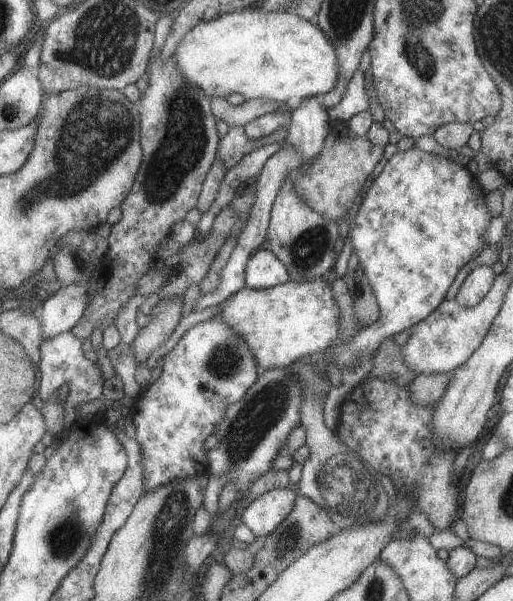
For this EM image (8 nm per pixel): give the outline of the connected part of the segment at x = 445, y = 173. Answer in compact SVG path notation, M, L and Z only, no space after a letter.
M412 147L404 151L397 151L386 161L382 171L372 180L354 219L347 221L344 227L344 234L350 236L351 245L353 247L352 251L355 251L359 266L363 269L363 273L366 274L367 280L370 282L372 291L374 292L380 309L379 316L378 319L373 321L369 326L358 330L349 340L333 345L331 358L338 368L342 369L346 367L346 365L354 363L354 359L356 359L358 363L363 363L365 357L368 357L368 355L376 351L382 339L386 336L391 337L392 335L396 335L396 333L400 333L403 329L409 329L414 324L422 321L431 311L434 311L434 309L440 305L440 302L444 299L444 295L446 295L446 291L448 291L448 287L450 287L450 283L454 281L454 277L456 277L458 270L463 265L466 265L470 259L473 259L472 257L474 257L474 255L477 255L485 247L484 231L486 231L488 222L491 219L490 213L488 212L488 206L486 206L486 200L484 200L485 195L486 193L483 192L479 181L465 165L458 165L456 161L444 155L425 152L419 148Z

